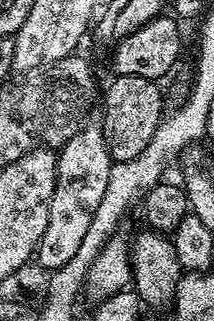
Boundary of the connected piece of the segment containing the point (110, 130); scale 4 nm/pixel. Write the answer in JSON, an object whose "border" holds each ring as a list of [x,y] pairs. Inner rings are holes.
{"border":[[[114,76],[111,84],[105,85],[100,96],[102,113],[102,137],[108,146],[111,161],[131,160],[152,142],[152,134],[156,134],[159,122],[162,121],[162,92],[159,81],[148,78],[132,78],[131,76]]]}

